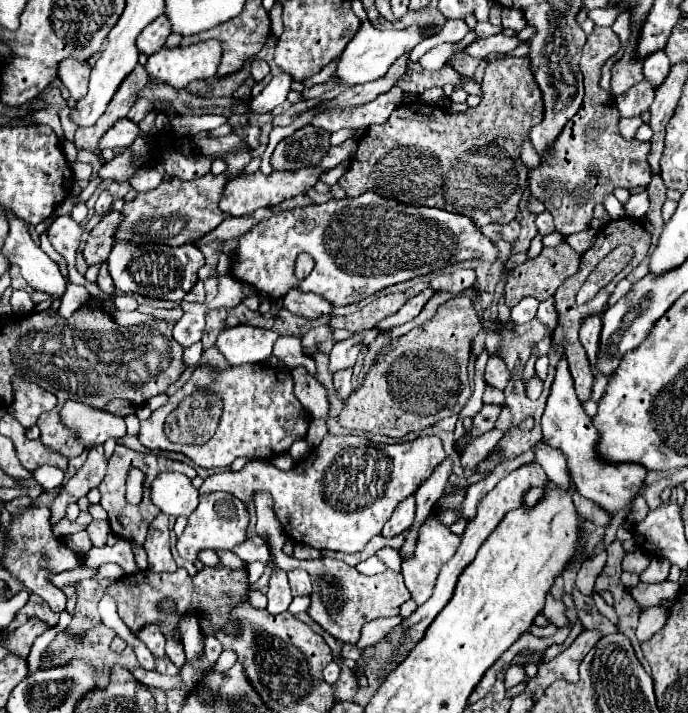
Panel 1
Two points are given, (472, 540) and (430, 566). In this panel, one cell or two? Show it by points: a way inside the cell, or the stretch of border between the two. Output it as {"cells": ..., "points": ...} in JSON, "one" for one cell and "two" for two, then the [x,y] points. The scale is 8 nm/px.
{"cells":"two","points":[[419,605],[424,604],[432,595],[438,574],[442,566],[446,565],[446,562],[458,551],[461,537]]}

